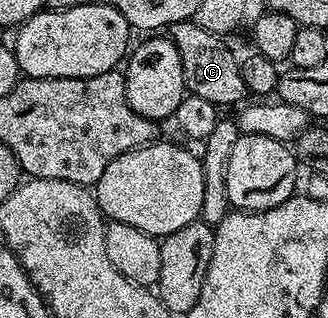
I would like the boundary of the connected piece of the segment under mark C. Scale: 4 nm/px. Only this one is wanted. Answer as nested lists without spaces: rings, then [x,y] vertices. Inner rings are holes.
[[[193,19],[170,25],[168,35],[176,50],[180,50],[180,66],[184,70],[184,82],[189,95],[205,98],[207,102],[219,106],[237,105],[247,99],[239,57],[234,57],[233,50],[225,44],[227,41],[221,35],[204,30]]]

